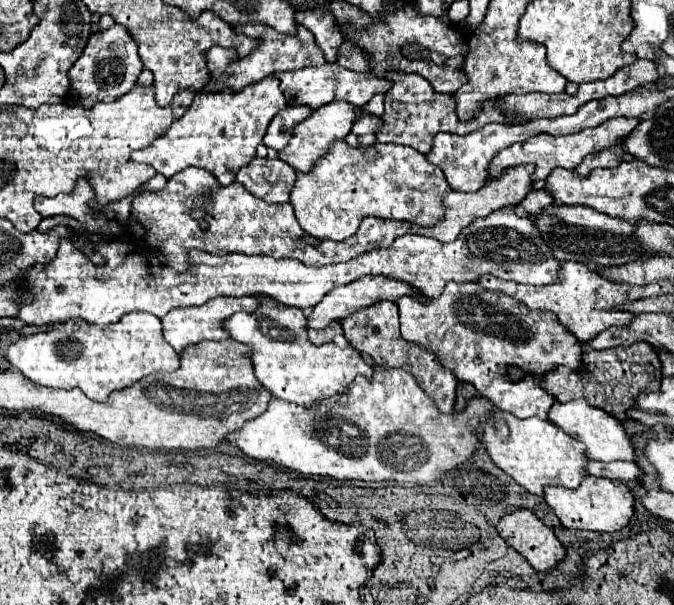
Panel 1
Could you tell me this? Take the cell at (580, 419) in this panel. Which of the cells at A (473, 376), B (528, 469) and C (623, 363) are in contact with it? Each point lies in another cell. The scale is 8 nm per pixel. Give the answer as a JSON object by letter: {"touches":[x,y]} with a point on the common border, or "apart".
{"A":{"touches":[549,410]},"B":{"touches":[572,436]},"C":{"touches":[590,405]}}

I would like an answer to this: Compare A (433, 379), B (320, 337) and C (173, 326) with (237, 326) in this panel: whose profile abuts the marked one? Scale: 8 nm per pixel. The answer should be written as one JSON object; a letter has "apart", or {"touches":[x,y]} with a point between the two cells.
{"A":{"touches":[356,349]},"B":{"touches":[313,343]},"C":{"touches":[239,312]}}

